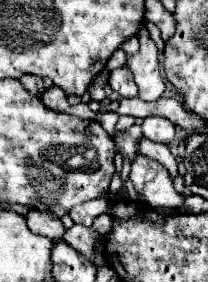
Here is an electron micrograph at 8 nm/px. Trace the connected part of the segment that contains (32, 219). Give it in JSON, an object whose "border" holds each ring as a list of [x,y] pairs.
{"border":[[[29,211],[23,215],[25,221],[27,221],[27,227],[37,233],[37,235],[45,235],[49,239],[61,239],[65,227],[61,225],[61,221],[57,219],[57,215],[51,215],[51,213],[45,213],[45,211]]]}

